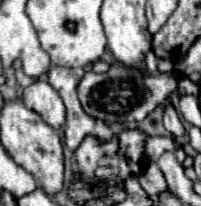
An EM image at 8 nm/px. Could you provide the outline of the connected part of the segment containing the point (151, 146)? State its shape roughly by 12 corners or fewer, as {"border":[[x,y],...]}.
{"border":[[154,136],[146,140],[144,154],[156,162],[166,150],[178,146],[174,138]]}

